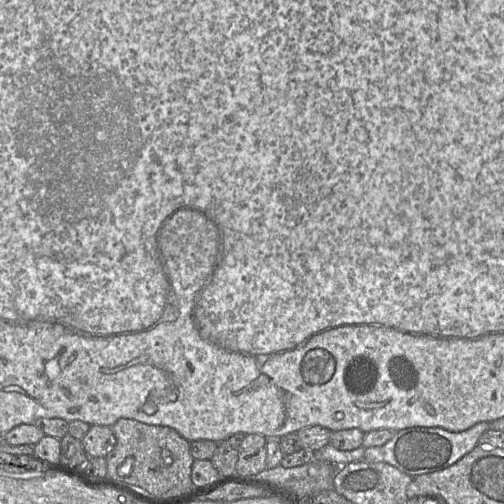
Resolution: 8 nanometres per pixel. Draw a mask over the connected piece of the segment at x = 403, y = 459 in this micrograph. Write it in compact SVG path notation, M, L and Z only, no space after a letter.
M479 422L461 432L451 432L440 427L405 428L395 432L384 445L365 448L362 461L384 462L414 478L456 463L478 445L481 435L489 429L490 422Z

